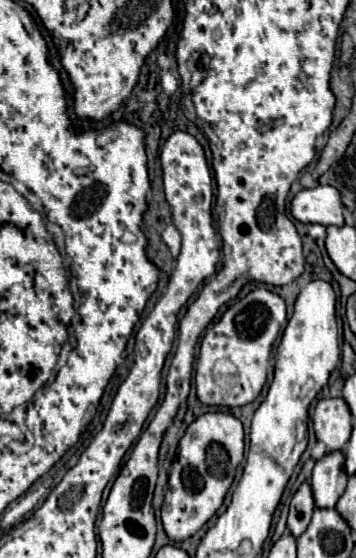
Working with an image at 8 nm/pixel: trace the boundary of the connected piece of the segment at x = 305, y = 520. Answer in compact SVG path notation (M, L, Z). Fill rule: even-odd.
M302 483L302 487L292 497L290 515L288 515L288 529L294 537L300 537L306 531L306 527L312 519L312 513L314 513L312 489L308 487L308 483Z

